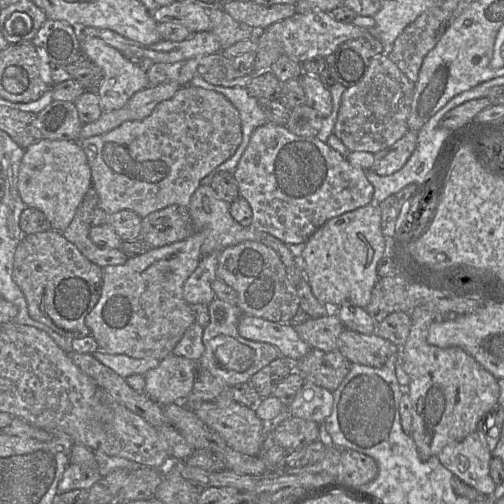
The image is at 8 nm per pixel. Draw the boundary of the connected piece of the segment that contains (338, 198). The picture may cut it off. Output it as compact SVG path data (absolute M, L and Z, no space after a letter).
M267 122L256 128L242 154L233 176L239 194L252 210L251 226L266 232L286 245L305 244L326 221L345 212L374 202L374 187L361 168L352 166L346 157L315 137L298 136L286 126Z

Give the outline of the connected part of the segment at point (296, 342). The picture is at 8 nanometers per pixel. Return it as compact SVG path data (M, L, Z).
M242 314L238 322L238 332L245 339L275 346L280 356L290 362L299 361L311 350L289 323L273 322Z

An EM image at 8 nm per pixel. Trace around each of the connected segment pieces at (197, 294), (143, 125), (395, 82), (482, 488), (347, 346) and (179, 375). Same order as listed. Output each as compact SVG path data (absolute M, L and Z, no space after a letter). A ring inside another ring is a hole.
M217 252L202 257L197 268L186 280L183 297L189 305L204 304L208 306L215 299L211 284L217 279L218 257Z
M198 86L181 87L170 99L160 102L143 120L126 121L117 128L80 142L91 170L92 188L98 195L98 207L108 215L131 210L142 219L170 205L188 208L201 180L228 160L242 140L238 110L221 93Z
M386 54L372 59L362 80L346 88L334 126L334 134L351 151L376 153L391 146L409 129L407 119L415 83Z
M477 430L463 440L446 445L438 459L455 477L482 495L491 495L496 484L490 476L492 452Z
M346 328L339 336L338 349L350 363L371 367L382 367L399 350L393 342L375 333L367 335Z
M170 354L144 375L143 393L161 406L181 403L193 389L196 372L197 362Z

